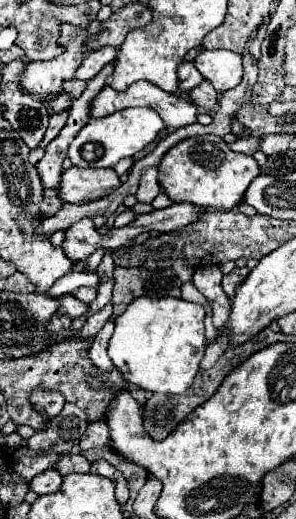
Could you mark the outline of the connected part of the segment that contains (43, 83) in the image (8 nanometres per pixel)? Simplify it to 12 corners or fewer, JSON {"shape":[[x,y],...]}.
{"shape":[[61,25],[63,55],[31,61],[21,87],[45,101],[61,95],[83,53],[83,29]]}

